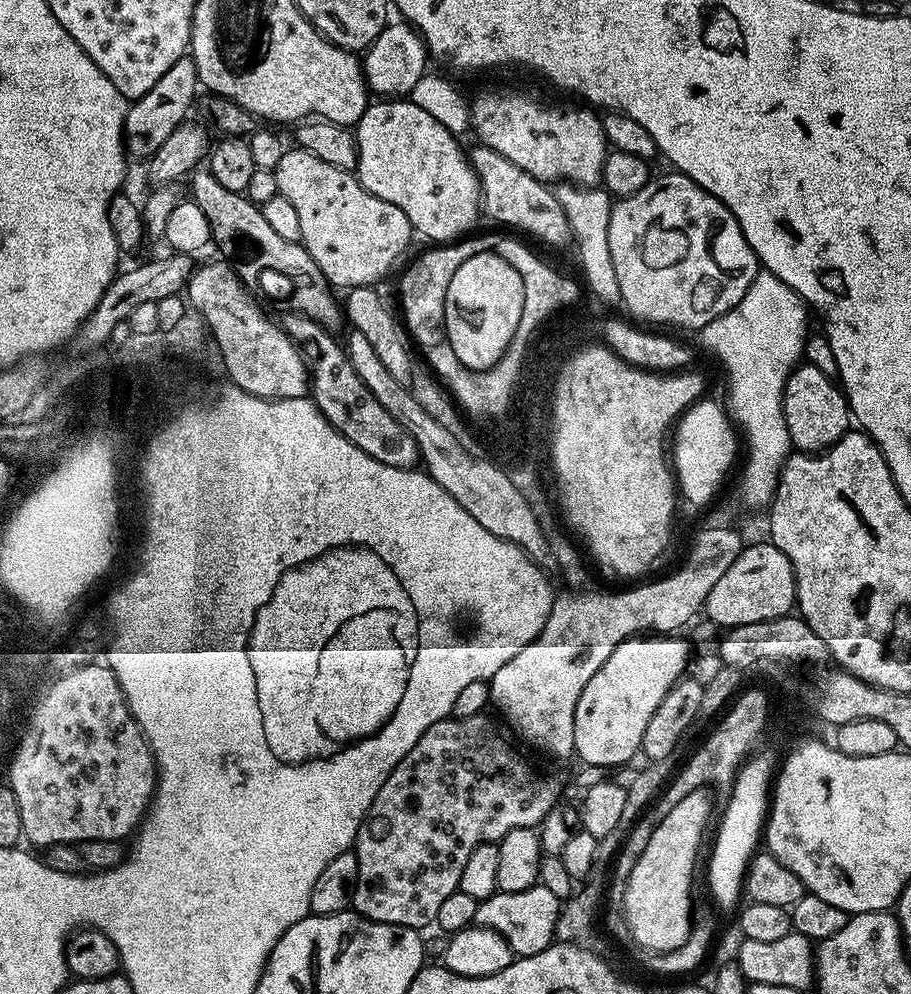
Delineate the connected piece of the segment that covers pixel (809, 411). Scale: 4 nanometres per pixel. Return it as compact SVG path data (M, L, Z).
M807 362L797 363L788 375L782 410L788 437L792 439L792 448L798 452L824 452L850 431L848 400L839 383L833 377L822 374L818 366Z

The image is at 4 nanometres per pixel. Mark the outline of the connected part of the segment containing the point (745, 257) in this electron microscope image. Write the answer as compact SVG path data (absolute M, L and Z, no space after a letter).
M675 170L669 171L669 173L669 176L660 176L657 180L656 177L649 179L648 185L642 190L638 190L638 194L625 196L613 203L612 213L609 216L610 256L613 258L614 272L617 274L618 290L620 291L623 307L628 307L638 319L645 320L645 325L669 324L672 328L696 328L696 330L702 330L710 322L714 322L714 318L726 314L744 297L746 290L752 285L756 277L758 261L750 242L746 242L746 238L742 234L734 214L721 200L714 198L705 188L699 188L689 176Z

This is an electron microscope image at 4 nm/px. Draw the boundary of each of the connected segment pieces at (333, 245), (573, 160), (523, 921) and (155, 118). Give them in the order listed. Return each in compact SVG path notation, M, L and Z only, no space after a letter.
M292 146L285 150L282 162L278 162L274 171L278 178L279 195L294 205L300 219L302 234L299 241L310 258L314 258L329 285L336 290L379 285L379 280L395 266L396 259L407 250L414 237L414 229L406 214L402 214L398 206L390 206L390 202L382 202L382 198L370 194L370 190L362 187L353 173L338 170L338 166L330 166L330 162L322 162L322 158L314 158L314 154L304 148Z
M480 92L476 101L472 100L470 104L471 131L476 132L477 138L480 139L477 141L483 147L498 150L498 154L514 162L514 166L526 170L526 174L530 174L535 180L588 186L603 177L604 159L609 154L610 145L604 136L603 119L599 115L595 116L591 107L580 107L584 108L575 108L572 104L547 104L536 96L528 100L524 92Z
M537 882L526 890L502 892L480 901L475 923L481 928L493 928L512 947L517 957L533 956L549 948L556 940L556 927L562 911L562 900L544 882Z
M184 55L158 78L156 85L142 98L131 101L128 105L128 113L124 119L124 146L129 157L144 156L150 158L170 138L172 131L189 119L188 111L192 108L192 103L196 100L196 88L201 87L200 79L196 73L196 66L191 55Z

